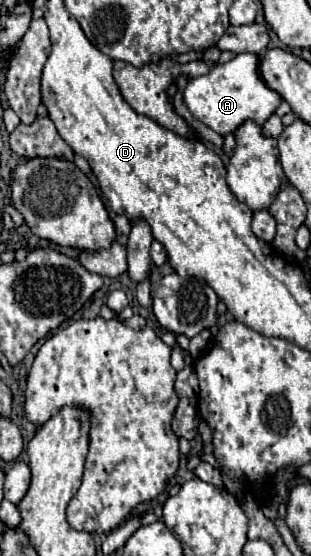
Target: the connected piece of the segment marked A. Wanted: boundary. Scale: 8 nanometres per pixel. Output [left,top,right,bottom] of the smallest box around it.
[183,54,281,134]

